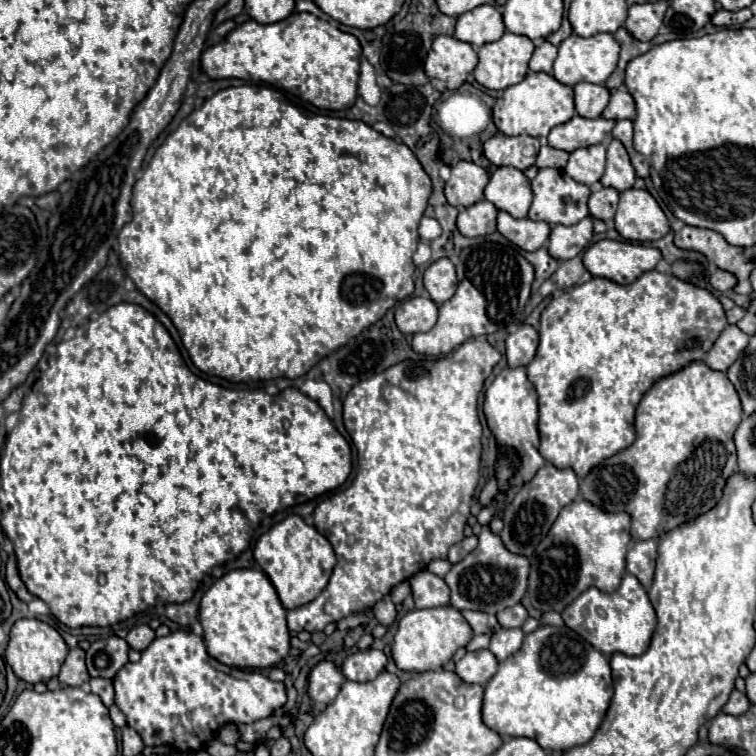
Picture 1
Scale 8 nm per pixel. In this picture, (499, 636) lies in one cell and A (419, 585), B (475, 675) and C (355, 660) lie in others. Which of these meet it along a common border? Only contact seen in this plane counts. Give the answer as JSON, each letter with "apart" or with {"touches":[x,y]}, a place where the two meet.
{"A":"apart","B":{"touches":[493,654]},"C":"apart"}

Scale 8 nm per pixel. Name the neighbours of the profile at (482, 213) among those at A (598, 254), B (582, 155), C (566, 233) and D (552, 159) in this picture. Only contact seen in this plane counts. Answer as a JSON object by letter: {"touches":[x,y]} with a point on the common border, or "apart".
{"A":"apart","B":"apart","C":"apart","D":"apart"}

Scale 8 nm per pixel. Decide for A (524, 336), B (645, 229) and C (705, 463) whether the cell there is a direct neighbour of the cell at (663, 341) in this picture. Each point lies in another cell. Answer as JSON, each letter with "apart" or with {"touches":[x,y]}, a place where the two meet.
{"A":{"touches":[536,349]},"B":"apart","C":{"touches":[635,414]}}

